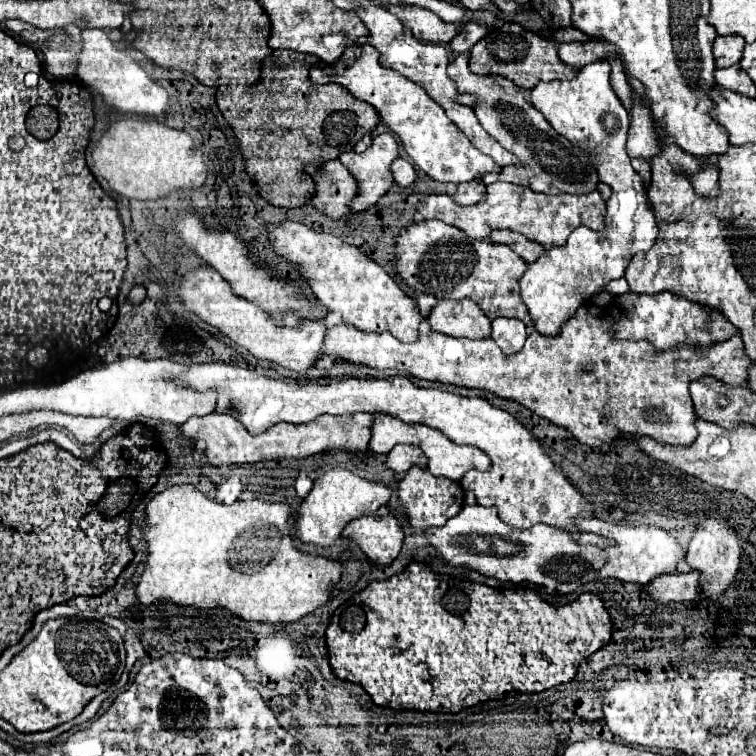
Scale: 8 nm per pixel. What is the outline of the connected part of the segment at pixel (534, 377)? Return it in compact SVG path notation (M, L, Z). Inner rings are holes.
M584 304L566 324L562 324L562 332L558 336L542 336L536 330L526 338L526 346L522 352L506 356L498 348L492 338L470 340L470 338L452 338L440 332L430 332L430 336L420 334L416 342L404 344L396 340L388 332L362 332L350 324L336 324L326 330L324 346L320 356L336 356L336 360L370 366L376 370L400 370L414 378L452 384L460 388L478 388L488 390L500 398L514 400L526 408L530 408L540 418L550 420L556 426L562 426L574 434L580 444L590 446L596 452L610 452L614 440L624 434L630 436L650 436L664 444L686 446L694 442L698 430L694 428L696 412L690 400L690 382L700 380L702 376L714 376L722 380L722 384L744 386L748 384L746 368L750 366L750 358L744 352L744 344L740 336L732 336L726 342L714 346L680 346L670 352L656 352L648 342L628 342L616 340L612 332L612 316L604 314L598 306ZM582 368L590 368L590 372L582 372Z

